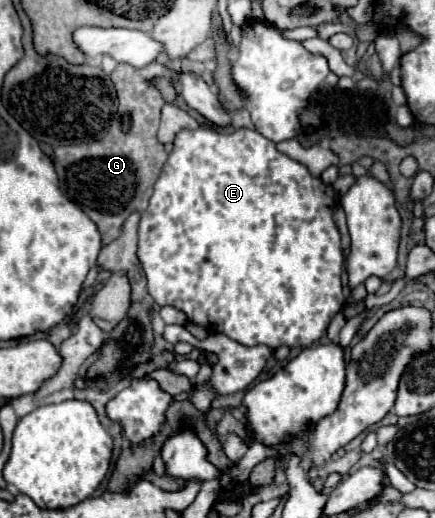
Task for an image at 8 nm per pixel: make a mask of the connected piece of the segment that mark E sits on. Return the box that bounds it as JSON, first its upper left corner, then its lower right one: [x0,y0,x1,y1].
[137,125,345,348]

